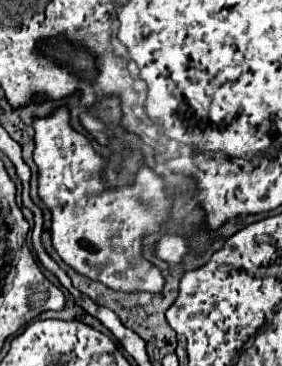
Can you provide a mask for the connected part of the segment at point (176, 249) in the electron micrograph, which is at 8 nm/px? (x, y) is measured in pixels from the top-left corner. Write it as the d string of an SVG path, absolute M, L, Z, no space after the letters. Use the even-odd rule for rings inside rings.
M165 236L157 242L155 246L155 254L169 262L169 264L177 264L181 262L181 258L187 254L187 246L185 246L185 240L181 236Z

